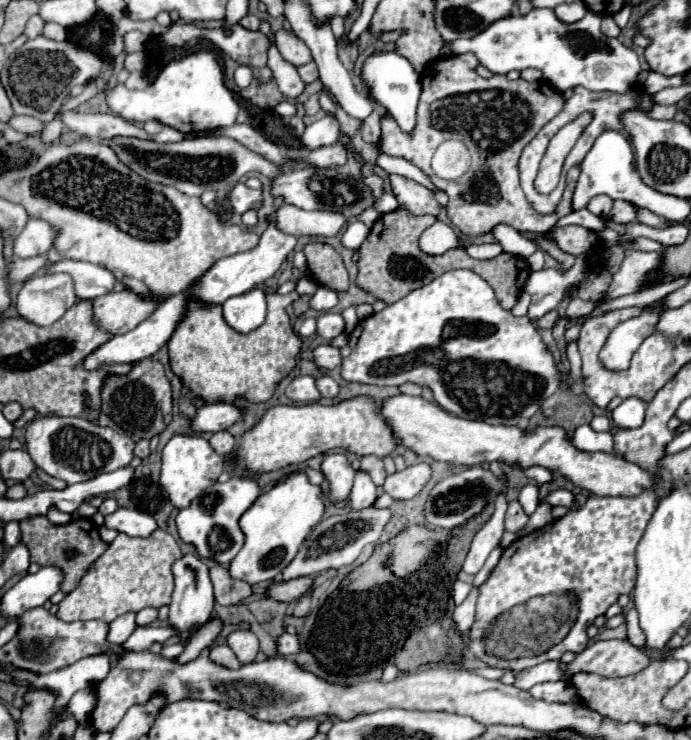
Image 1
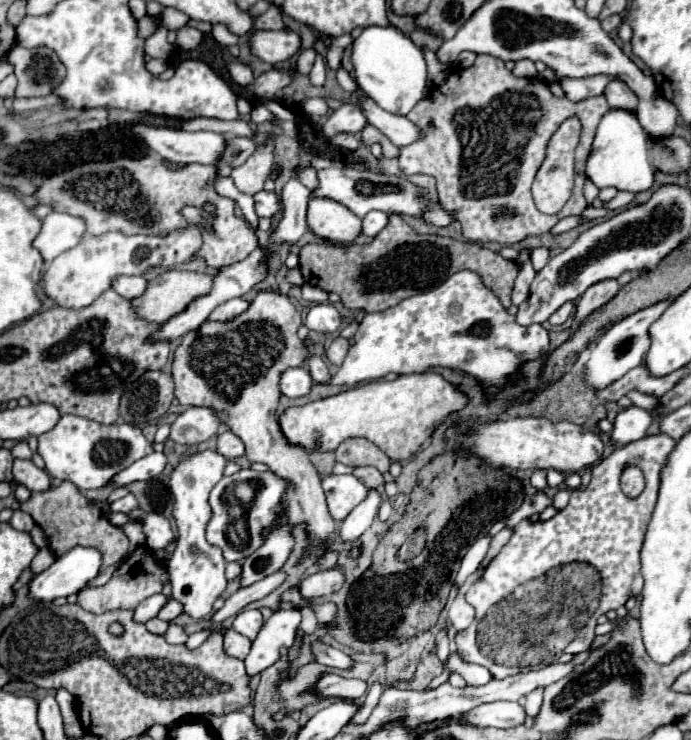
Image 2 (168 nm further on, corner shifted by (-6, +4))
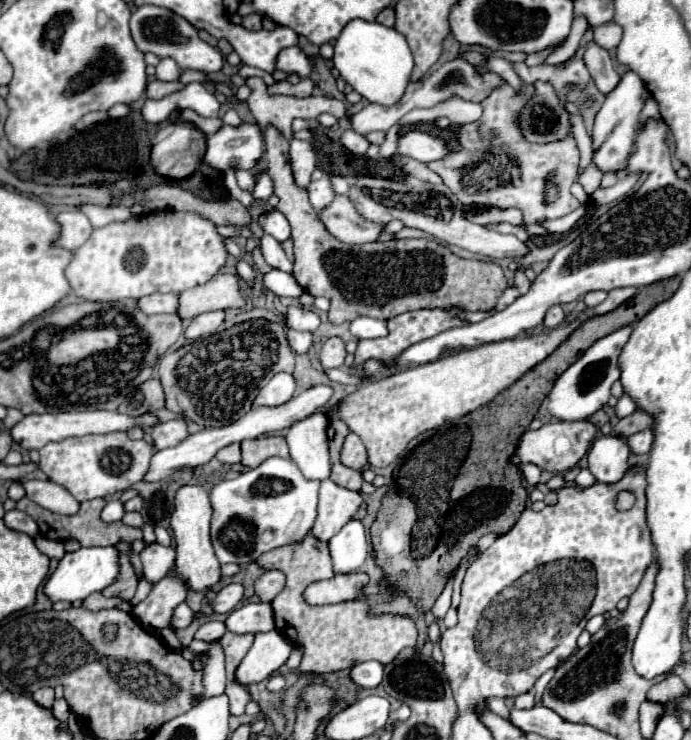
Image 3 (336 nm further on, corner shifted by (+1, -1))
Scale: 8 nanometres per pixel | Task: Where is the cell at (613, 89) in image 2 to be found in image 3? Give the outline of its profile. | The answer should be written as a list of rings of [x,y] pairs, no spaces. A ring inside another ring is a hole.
[[[589,41],[589,43],[585,45],[583,61],[585,61],[585,65],[587,65],[593,81],[597,83],[597,87],[599,87],[603,93],[609,93],[609,91],[619,83],[621,77],[615,73],[609,53],[607,53],[603,47],[595,45],[595,41]]]

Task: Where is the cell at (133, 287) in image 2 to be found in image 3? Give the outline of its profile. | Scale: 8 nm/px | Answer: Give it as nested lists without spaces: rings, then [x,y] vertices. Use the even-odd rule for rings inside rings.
[[[155,293],[155,295],[141,297],[137,303],[143,313],[177,313],[179,311],[179,297],[177,295]]]

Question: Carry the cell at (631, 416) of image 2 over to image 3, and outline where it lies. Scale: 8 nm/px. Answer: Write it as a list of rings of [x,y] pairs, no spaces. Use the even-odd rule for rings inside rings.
[[[599,437],[587,453],[589,471],[593,473],[597,483],[615,483],[627,473],[629,455],[631,451],[625,437]]]

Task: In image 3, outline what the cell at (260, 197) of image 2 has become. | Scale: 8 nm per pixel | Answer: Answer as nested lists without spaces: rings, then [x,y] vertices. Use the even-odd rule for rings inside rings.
[[[277,209],[261,213],[261,217],[257,221],[263,227],[263,231],[269,233],[269,235],[273,235],[279,243],[285,243],[287,239],[291,239],[291,225],[283,217],[283,213],[279,213]]]

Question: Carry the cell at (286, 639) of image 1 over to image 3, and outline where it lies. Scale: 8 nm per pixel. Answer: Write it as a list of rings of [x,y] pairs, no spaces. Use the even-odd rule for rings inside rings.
[[[365,661],[351,669],[351,677],[357,685],[375,689],[383,679],[383,665],[379,661]]]

